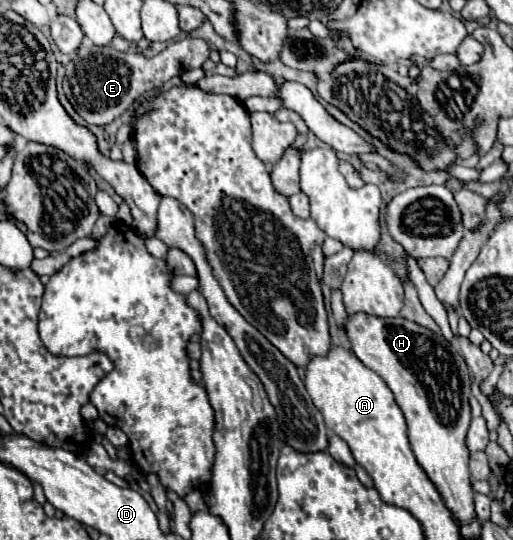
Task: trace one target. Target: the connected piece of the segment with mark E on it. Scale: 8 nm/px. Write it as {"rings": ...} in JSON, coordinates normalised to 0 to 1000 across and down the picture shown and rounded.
{"rings":[[[390,70],[339,74],[312,100],[285,107],[277,100],[246,100],[211,85],[160,85],[129,122],[125,170],[148,207],[172,230],[214,230],[246,207],[285,167],[312,163],[324,148],[355,130],[390,126],[409,104],[409,89]]]}

